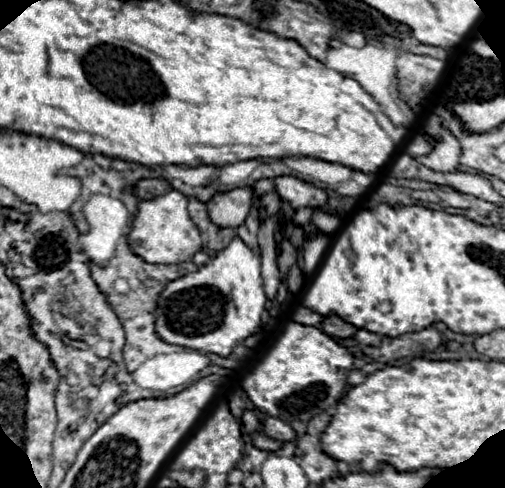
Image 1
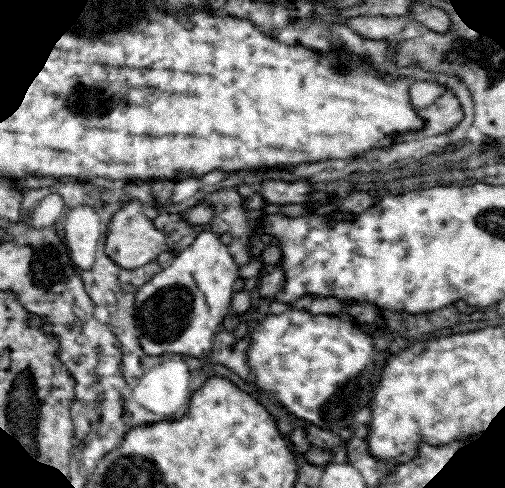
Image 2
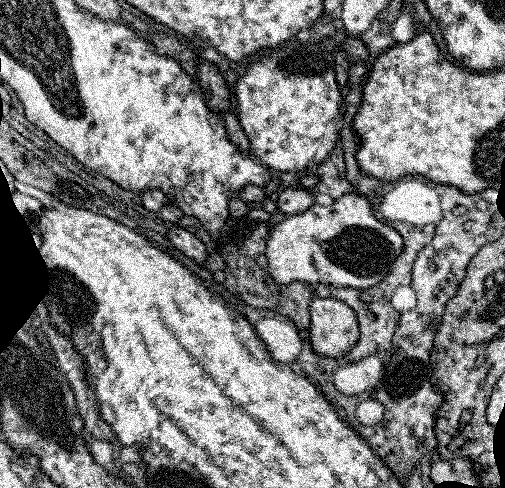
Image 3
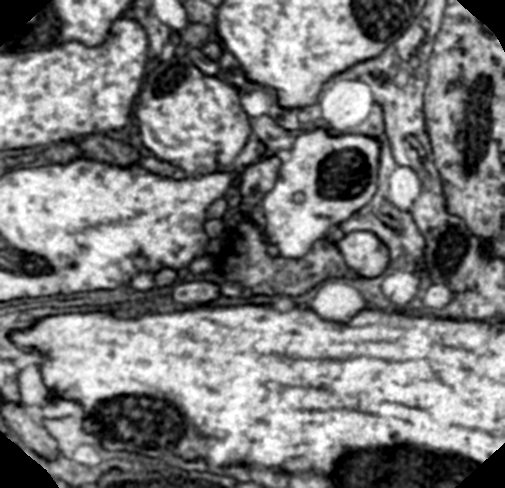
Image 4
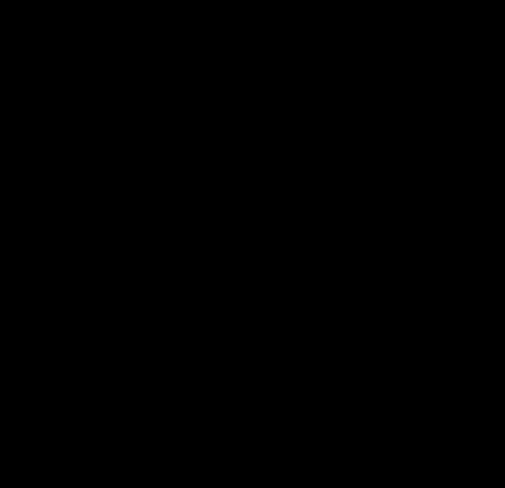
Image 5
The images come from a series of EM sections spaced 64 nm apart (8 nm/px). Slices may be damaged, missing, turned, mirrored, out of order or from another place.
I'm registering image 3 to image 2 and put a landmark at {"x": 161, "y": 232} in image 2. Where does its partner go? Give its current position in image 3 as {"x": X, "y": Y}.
{"x": 308, "y": 314}

